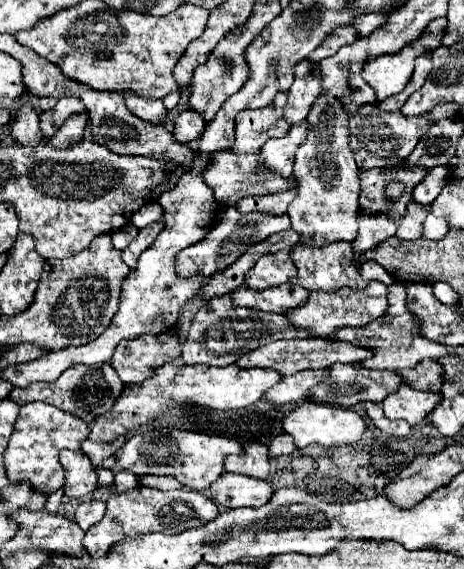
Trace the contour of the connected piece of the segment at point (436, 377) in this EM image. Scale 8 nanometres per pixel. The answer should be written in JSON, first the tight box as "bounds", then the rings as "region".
{"bounds":[400,360,444,392],"region":[[[422,360],[416,368],[412,370],[400,370],[400,376],[412,386],[414,390],[430,390],[430,392],[440,392],[444,384],[444,368],[442,364],[434,360]]]}

